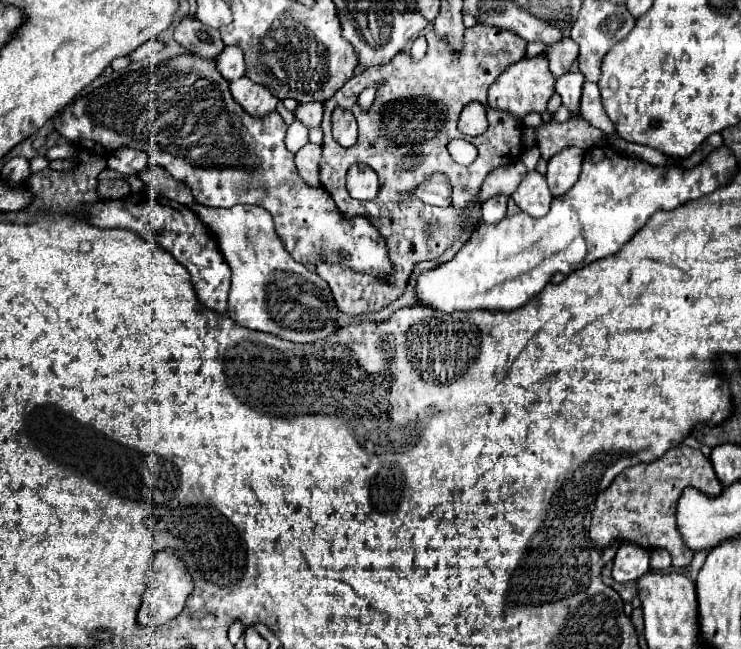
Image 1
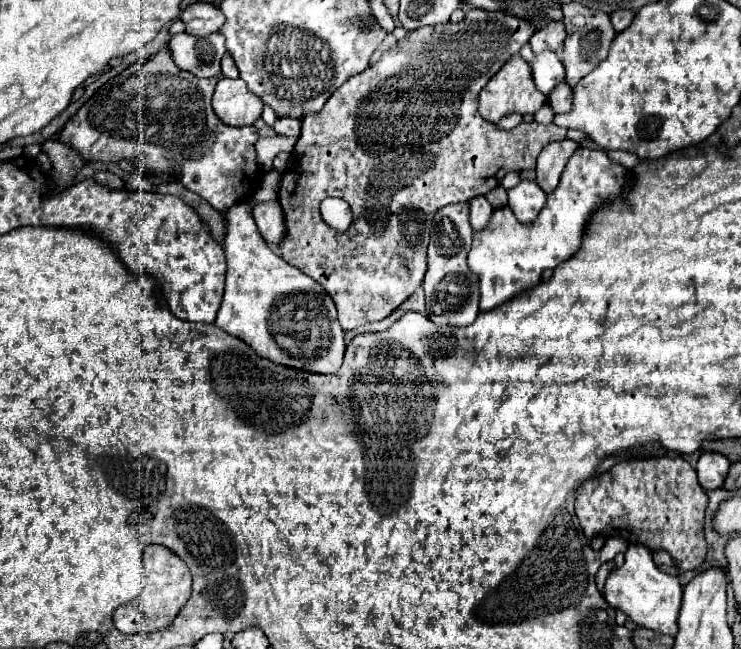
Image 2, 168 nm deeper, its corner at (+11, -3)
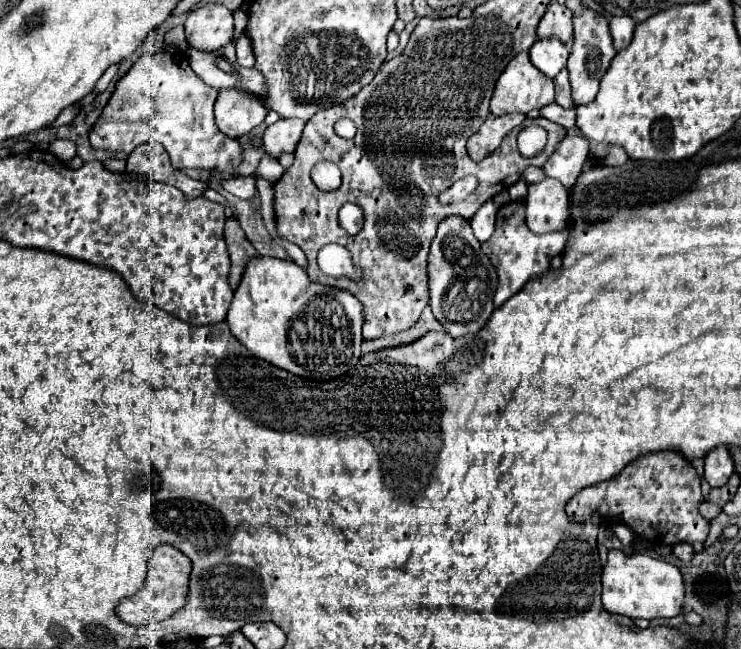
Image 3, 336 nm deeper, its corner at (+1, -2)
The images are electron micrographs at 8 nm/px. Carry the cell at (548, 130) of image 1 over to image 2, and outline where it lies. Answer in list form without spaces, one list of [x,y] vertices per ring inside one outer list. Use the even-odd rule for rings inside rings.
[[[471,8],[465,18],[457,24],[453,22],[445,22],[445,24],[435,24],[435,26],[421,26],[417,30],[407,32],[407,36],[403,40],[399,40],[393,48],[389,48],[387,52],[381,54],[379,62],[375,62],[373,66],[369,66],[365,72],[349,78],[341,88],[337,88],[337,92],[333,92],[333,96],[327,100],[327,104],[323,106],[323,110],[319,114],[309,114],[303,116],[301,120],[301,136],[289,156],[287,168],[281,176],[281,188],[279,188],[279,204],[283,208],[285,214],[285,236],[279,242],[281,248],[281,256],[285,262],[293,264],[295,268],[299,268],[303,274],[311,276],[313,280],[317,280],[333,298],[337,312],[339,312],[339,322],[341,328],[345,332],[355,330],[363,324],[369,322],[379,322],[383,318],[387,318],[393,310],[397,310],[423,282],[425,276],[425,268],[427,268],[427,242],[429,242],[429,226],[431,220],[435,216],[435,212],[451,202],[467,202],[475,196],[481,196],[485,192],[491,192],[493,188],[497,188],[501,184],[501,176],[507,172],[521,172],[527,168],[535,168],[535,160],[539,156],[539,152],[555,140],[563,140],[565,138],[565,128],[559,128],[555,124],[537,124],[537,122],[521,122],[519,126],[515,126],[513,130],[497,130],[495,124],[483,120],[479,116],[477,110],[477,98],[481,88],[487,84],[487,80],[491,76],[495,76],[495,72],[513,56],[521,50],[523,44],[529,42],[529,38],[533,36],[533,24],[525,24],[525,20],[517,20],[517,16],[509,14],[509,12],[481,12],[481,8]],[[329,196],[337,196],[343,198],[351,210],[353,210],[353,224],[349,226],[347,232],[335,232],[333,228],[321,228],[321,214],[319,214],[319,204],[321,200],[329,198]]]

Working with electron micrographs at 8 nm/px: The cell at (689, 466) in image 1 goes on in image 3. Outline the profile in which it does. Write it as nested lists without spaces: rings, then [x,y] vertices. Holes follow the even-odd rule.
[[[677,451],[647,453],[629,463],[619,475],[585,487],[567,503],[567,515],[575,521],[587,521],[599,515],[601,521],[619,521],[635,535],[647,537],[655,545],[677,543],[705,543],[709,535],[709,521],[699,513],[703,503],[701,477],[693,465]]]

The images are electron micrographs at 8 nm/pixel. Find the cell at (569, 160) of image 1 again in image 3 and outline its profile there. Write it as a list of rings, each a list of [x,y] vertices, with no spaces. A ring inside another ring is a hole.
[[[569,135],[563,139],[555,153],[547,159],[543,171],[547,177],[553,177],[563,183],[563,187],[571,189],[581,173],[581,165],[589,155],[589,141],[581,135]]]

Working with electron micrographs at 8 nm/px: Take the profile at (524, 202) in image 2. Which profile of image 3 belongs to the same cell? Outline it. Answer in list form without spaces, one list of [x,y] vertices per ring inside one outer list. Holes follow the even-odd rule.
[[[543,179],[529,185],[525,199],[527,227],[533,233],[549,233],[565,227],[569,217],[569,191],[557,179]]]

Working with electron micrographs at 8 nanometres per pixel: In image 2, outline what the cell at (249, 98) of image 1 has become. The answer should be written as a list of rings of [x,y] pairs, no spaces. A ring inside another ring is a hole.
[[[221,78],[215,86],[211,106],[217,118],[229,126],[251,126],[261,118],[263,110],[261,100],[245,88],[241,78]]]

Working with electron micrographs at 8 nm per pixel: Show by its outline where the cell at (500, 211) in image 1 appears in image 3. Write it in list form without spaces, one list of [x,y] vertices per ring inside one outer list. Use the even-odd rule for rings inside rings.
[[[489,199],[487,203],[483,203],[483,207],[475,213],[475,217],[471,219],[471,227],[475,237],[483,243],[493,235],[493,227],[495,227],[495,217],[497,217],[497,207],[495,203]]]

